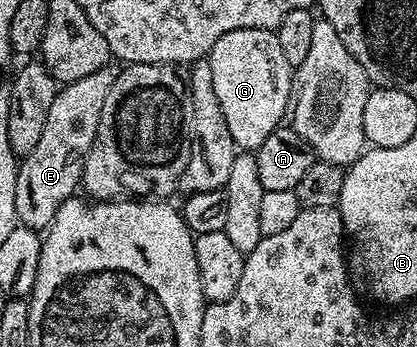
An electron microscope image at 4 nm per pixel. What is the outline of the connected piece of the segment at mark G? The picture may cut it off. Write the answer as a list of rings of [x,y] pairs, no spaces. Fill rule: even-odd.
[[[243,28],[227,32],[210,50],[207,61],[213,73],[213,89],[236,147],[253,152],[286,117],[290,107],[293,67],[282,51],[278,33]]]

